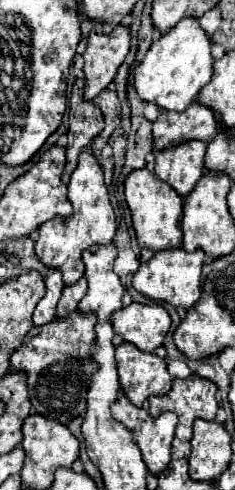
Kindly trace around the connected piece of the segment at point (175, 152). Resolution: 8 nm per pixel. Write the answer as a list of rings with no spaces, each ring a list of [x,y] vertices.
[[[189,140],[177,148],[157,152],[155,176],[177,190],[179,196],[187,196],[203,176],[205,148],[201,140]]]

